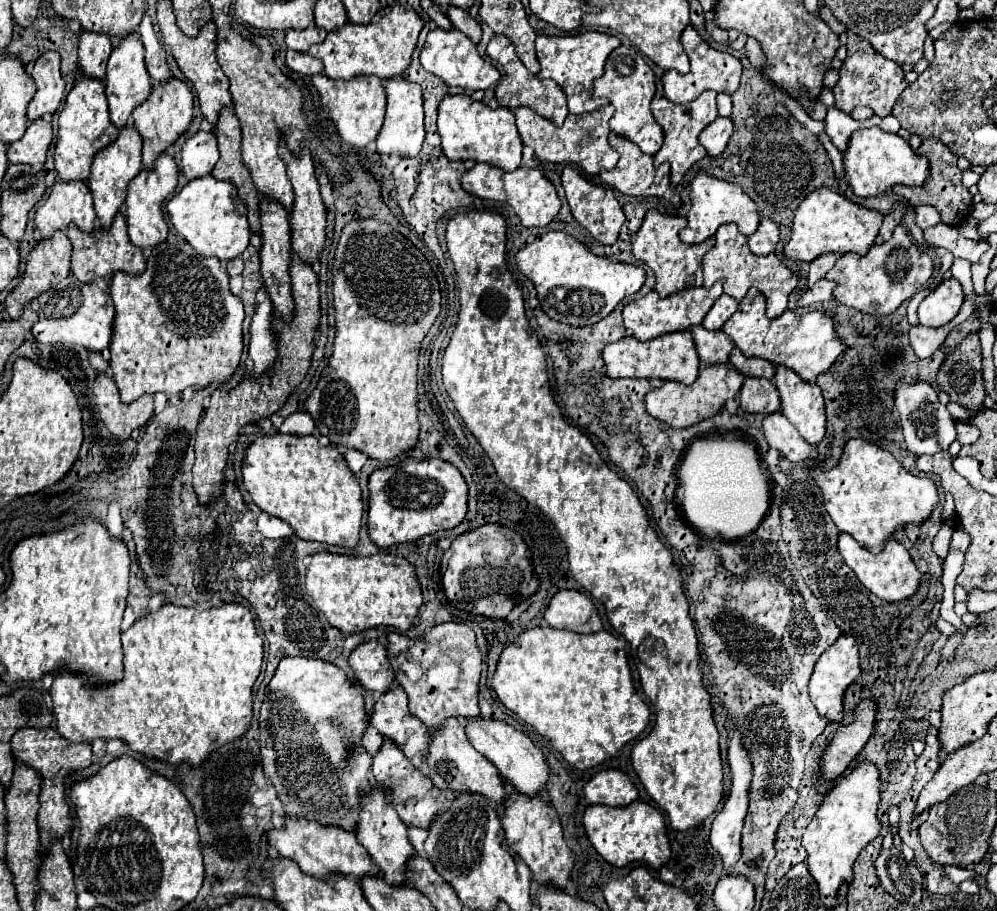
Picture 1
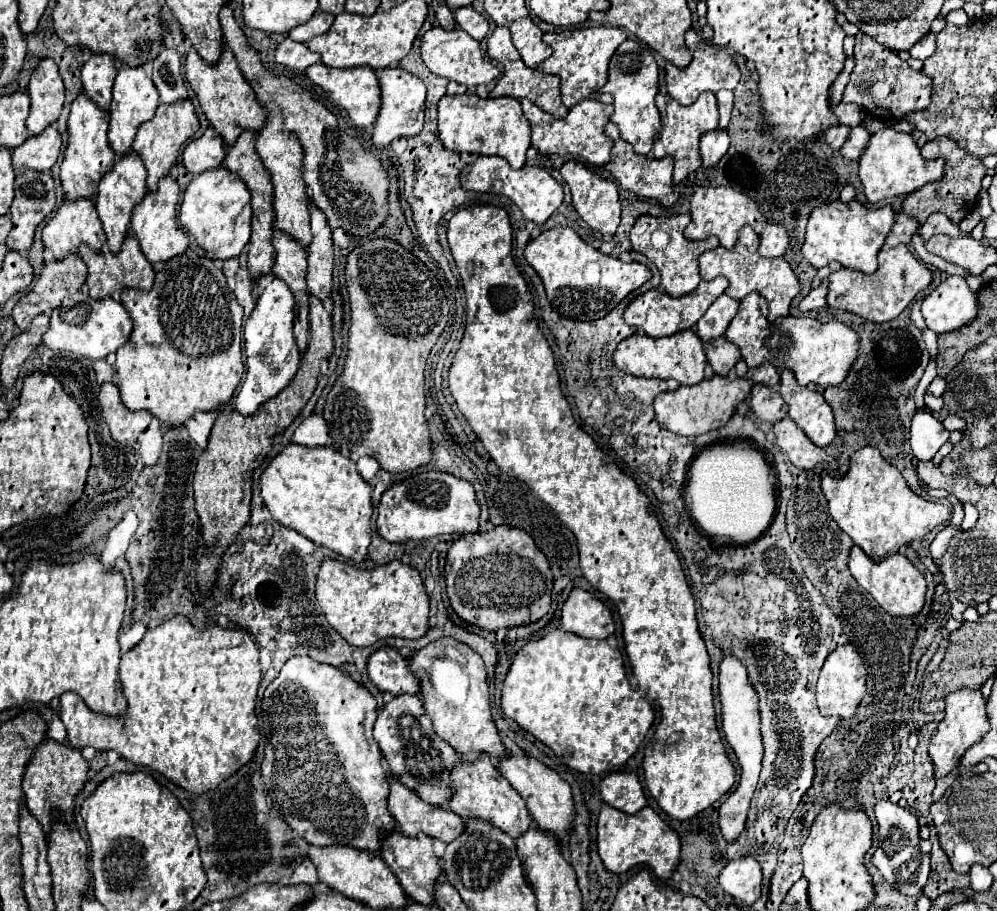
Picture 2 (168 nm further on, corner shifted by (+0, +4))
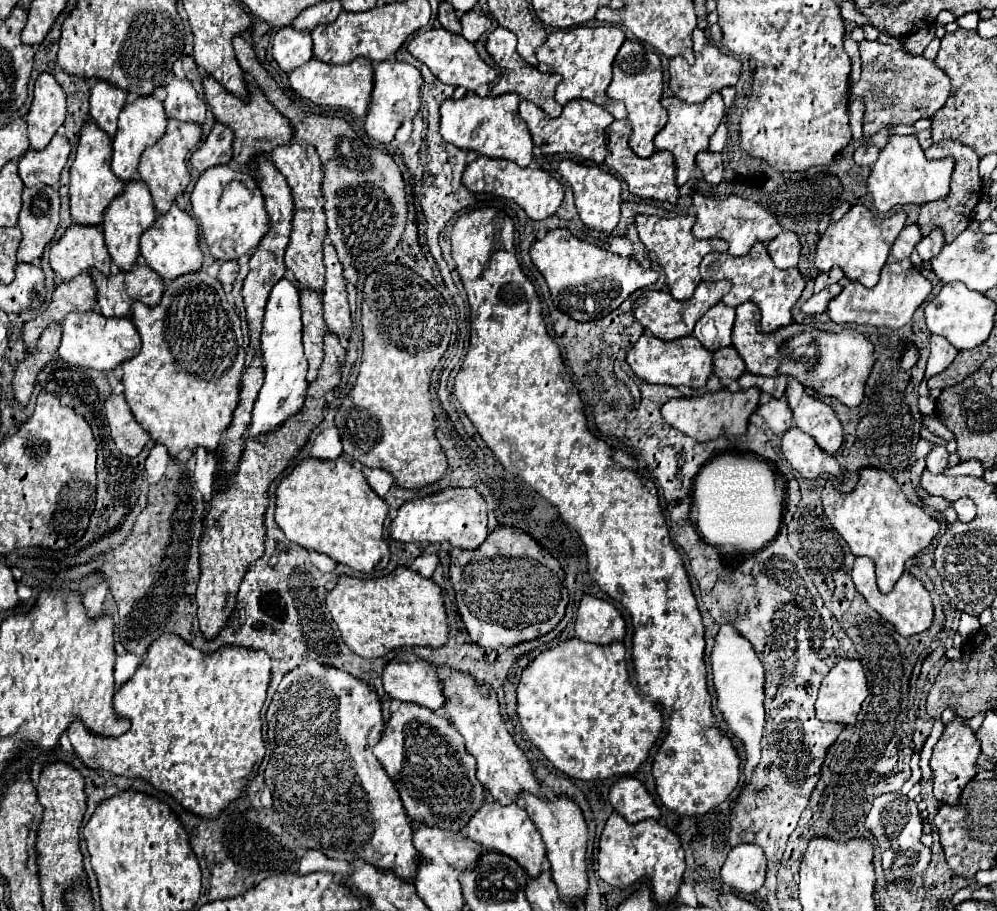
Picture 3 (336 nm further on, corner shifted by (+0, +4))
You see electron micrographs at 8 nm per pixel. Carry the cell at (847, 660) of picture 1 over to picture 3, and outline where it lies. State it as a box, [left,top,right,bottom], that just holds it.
[815,659,867,725]

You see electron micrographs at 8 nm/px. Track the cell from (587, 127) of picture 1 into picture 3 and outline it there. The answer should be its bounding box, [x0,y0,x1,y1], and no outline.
[519,99,613,165]

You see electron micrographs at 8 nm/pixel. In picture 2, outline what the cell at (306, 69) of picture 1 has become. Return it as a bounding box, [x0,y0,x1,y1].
[275,37,321,71]

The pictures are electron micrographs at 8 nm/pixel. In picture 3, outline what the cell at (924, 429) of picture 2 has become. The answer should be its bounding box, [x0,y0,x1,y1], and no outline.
[927,445,949,475]

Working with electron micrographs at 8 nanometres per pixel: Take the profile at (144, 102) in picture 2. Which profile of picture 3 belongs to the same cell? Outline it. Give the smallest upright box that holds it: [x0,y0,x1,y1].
[111,95,167,183]

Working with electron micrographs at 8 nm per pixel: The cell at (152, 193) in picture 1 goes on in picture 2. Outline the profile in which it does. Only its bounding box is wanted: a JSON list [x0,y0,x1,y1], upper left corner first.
[131,175,189,263]

